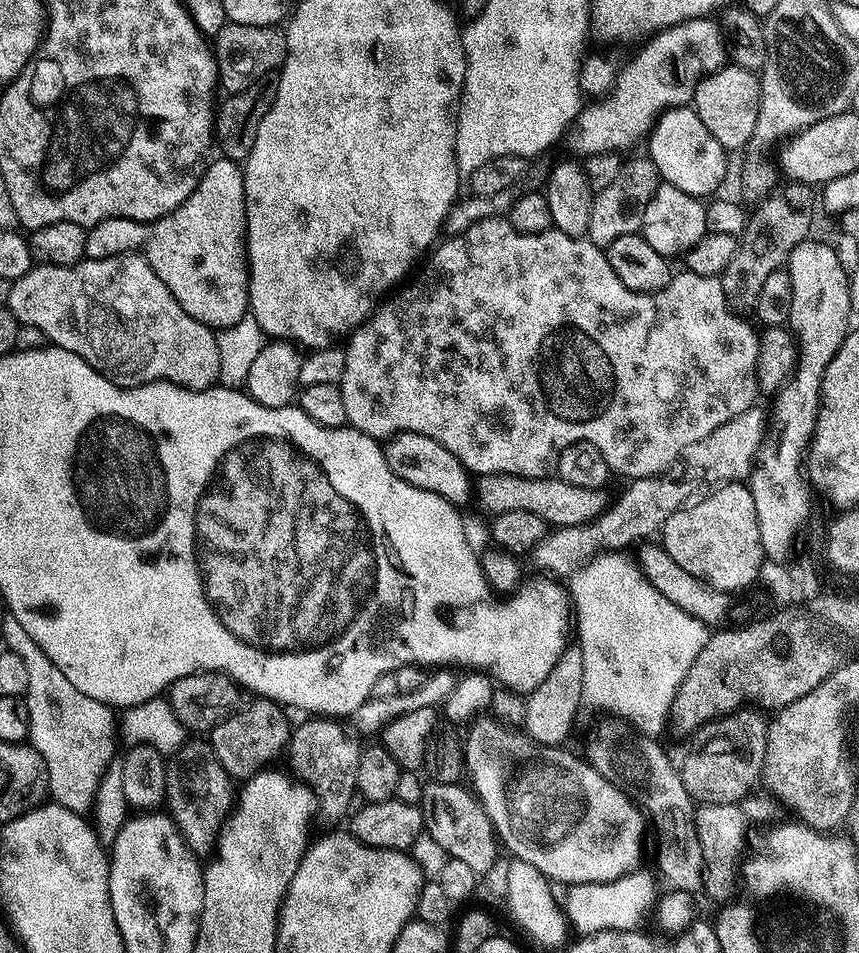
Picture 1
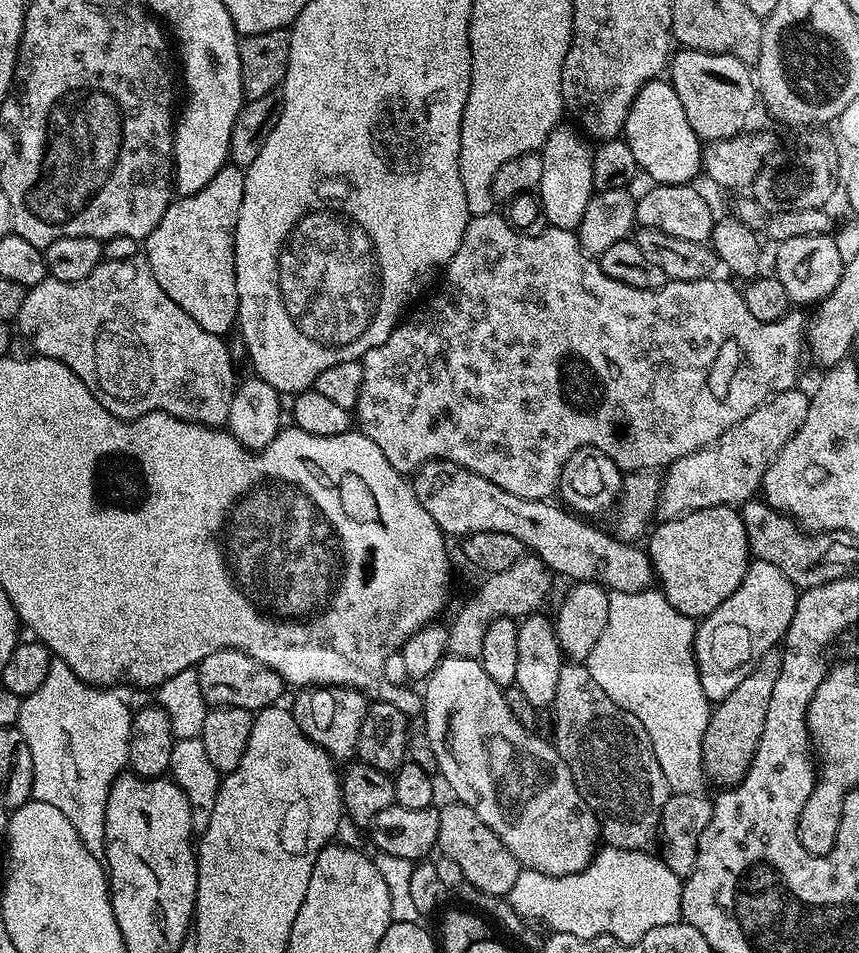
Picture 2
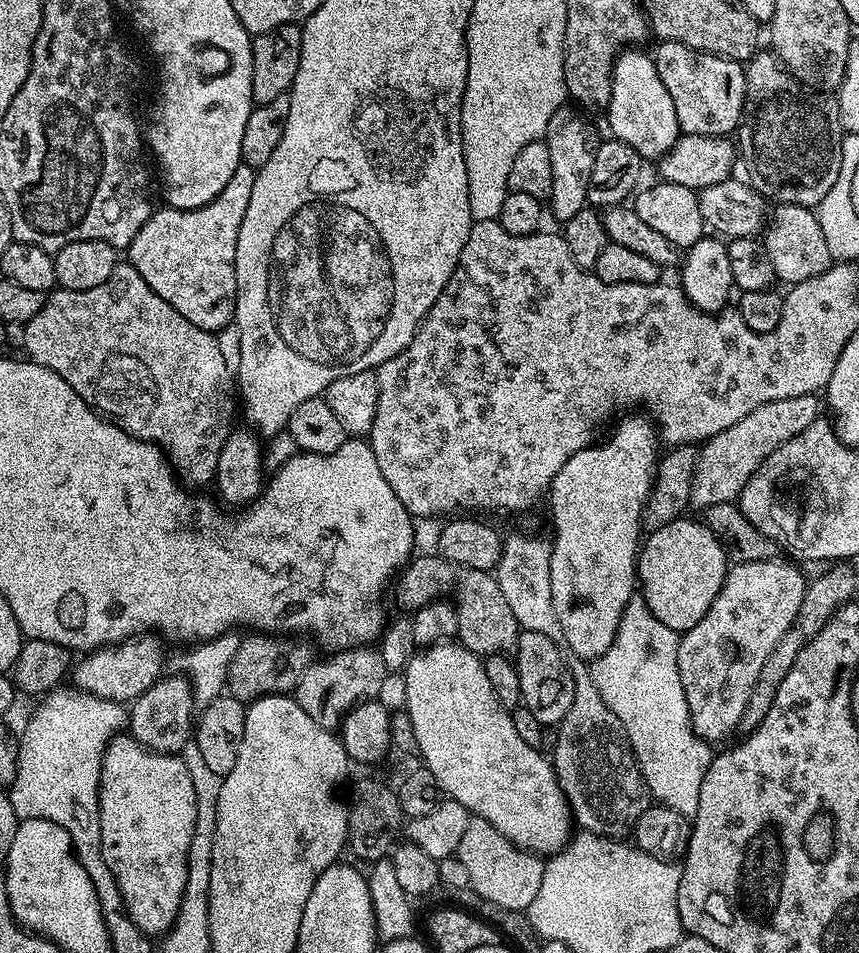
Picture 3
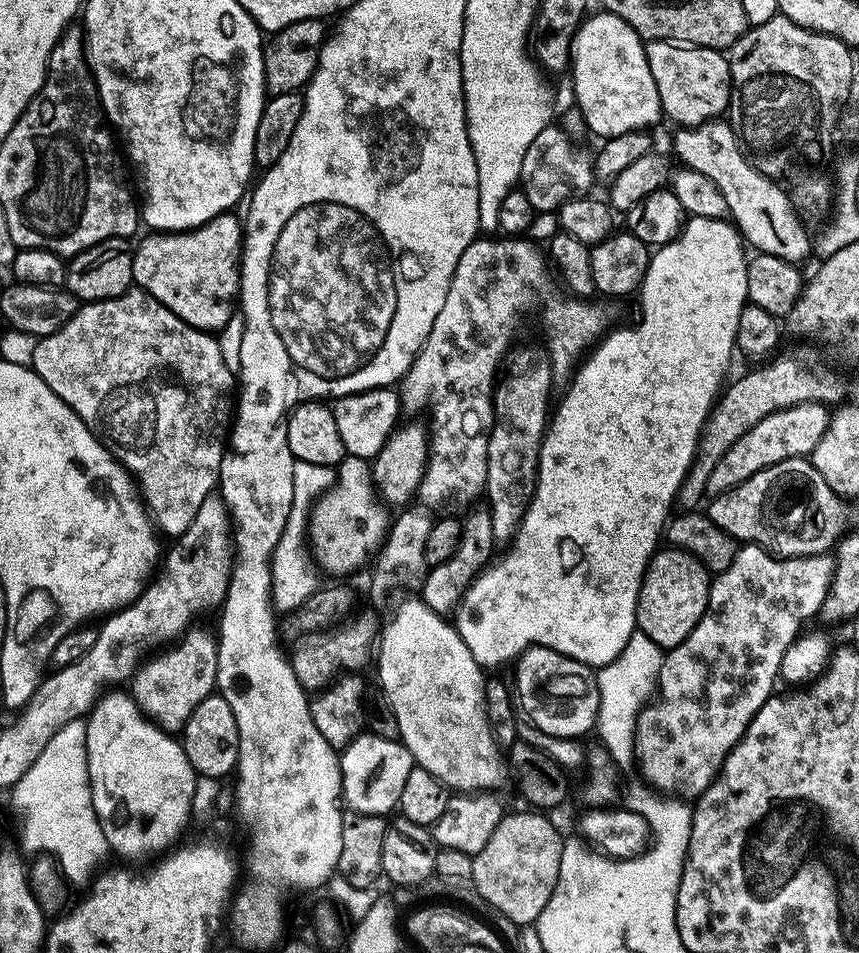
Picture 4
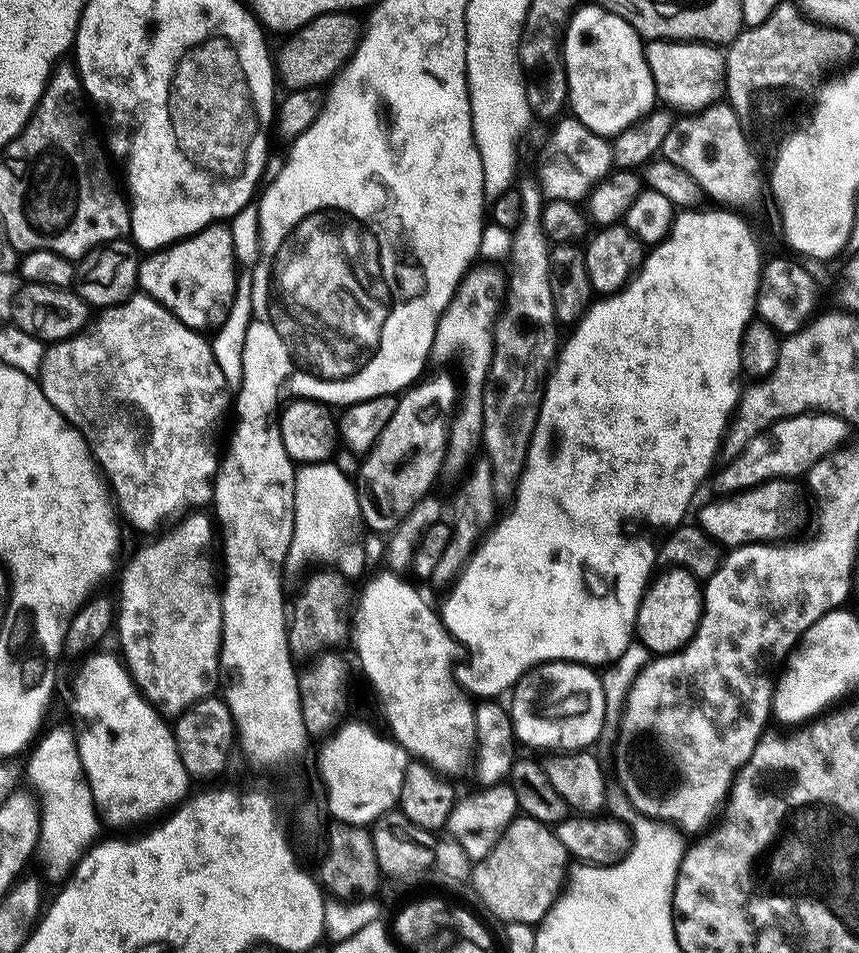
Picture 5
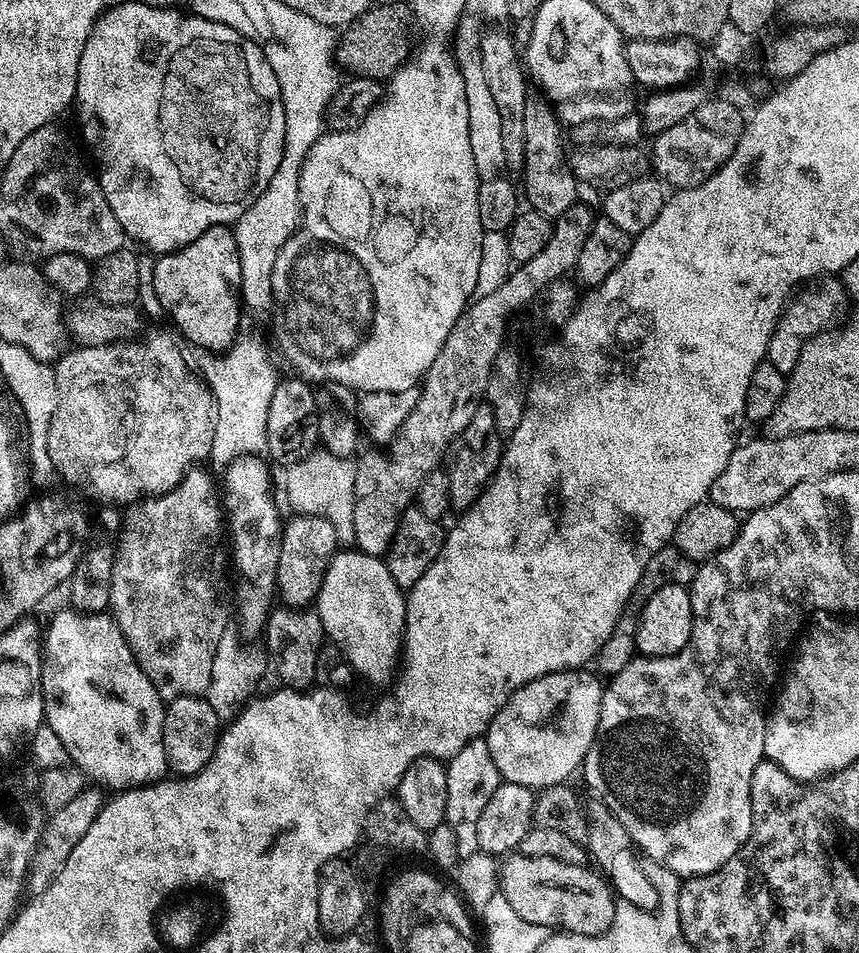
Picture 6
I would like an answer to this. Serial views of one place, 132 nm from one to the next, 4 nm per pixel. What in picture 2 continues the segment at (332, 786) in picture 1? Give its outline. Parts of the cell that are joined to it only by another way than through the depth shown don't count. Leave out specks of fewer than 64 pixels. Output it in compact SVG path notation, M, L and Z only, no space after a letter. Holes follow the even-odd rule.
M312 686L301 692L304 693L290 704L290 711L302 734L323 748L333 761L351 761L356 756L358 730L362 730L362 718L368 713L369 697L357 688L339 686Z

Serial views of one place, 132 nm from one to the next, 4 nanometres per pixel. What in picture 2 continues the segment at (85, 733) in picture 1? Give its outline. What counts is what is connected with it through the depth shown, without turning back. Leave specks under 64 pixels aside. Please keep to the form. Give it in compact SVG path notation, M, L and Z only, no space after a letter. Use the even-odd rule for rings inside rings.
M53 658L42 686L20 702L18 727L22 738L26 738L26 746L30 746L30 758L34 758L32 799L58 806L58 810L70 818L70 826L74 826L78 838L82 838L86 850L99 861L104 860L106 846L106 802L112 783L128 768L128 747L132 737L133 709L128 709L127 702L116 692L119 691L79 680L64 660Z

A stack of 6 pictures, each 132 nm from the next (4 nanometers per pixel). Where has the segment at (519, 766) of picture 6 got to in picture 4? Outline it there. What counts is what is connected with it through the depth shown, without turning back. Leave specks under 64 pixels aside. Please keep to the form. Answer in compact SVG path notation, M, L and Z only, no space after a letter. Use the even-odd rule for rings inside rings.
M533 646L527 648L518 657L514 667L516 667L514 692L518 697L519 707L535 728L551 736L561 736L562 738L584 738L588 731L591 733L595 729L596 716L600 712L600 691L596 685L596 672L589 665L569 656L558 654L549 648Z

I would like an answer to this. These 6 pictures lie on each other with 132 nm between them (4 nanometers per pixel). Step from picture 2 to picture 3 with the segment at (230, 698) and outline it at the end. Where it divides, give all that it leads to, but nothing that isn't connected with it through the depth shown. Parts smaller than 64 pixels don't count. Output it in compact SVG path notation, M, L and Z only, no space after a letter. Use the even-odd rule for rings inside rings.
M284 634L251 635L241 639L237 653L228 666L227 691L245 702L259 700L262 696L295 693L302 674L314 662L313 645L303 644L300 641L303 639L289 638Z

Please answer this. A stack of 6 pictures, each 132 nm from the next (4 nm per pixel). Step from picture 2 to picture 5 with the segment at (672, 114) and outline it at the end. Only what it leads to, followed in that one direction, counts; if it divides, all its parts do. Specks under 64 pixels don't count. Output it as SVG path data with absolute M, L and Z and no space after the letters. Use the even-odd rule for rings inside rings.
M595 2L577 7L568 23L564 25L562 51L564 54L564 69L568 75L568 104L571 115L581 120L586 127L594 130L600 136L615 138L622 130L626 130L635 120L641 120L645 114L652 111L657 103L654 78L650 74L650 66L646 62L645 41L618 14L607 12Z

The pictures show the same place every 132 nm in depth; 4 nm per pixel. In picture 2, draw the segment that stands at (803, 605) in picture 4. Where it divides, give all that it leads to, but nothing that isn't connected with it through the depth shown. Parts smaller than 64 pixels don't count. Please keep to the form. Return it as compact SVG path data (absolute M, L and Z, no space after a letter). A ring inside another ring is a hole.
M756 560L749 563L748 573L742 578L738 590L734 590L734 594L730 594L726 602L719 604L712 615L699 621L694 645L696 673L700 675L702 690L709 702L725 700L736 689L738 682L742 682L742 678L756 669L757 662L783 641L784 633L794 618L797 595L796 585L790 582L790 578L786 578L786 574L782 574L782 570L778 570L778 566Z

